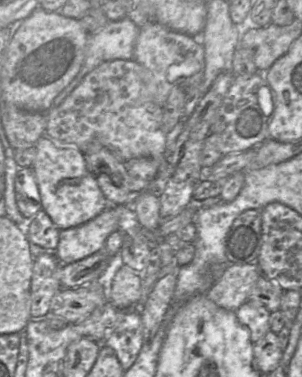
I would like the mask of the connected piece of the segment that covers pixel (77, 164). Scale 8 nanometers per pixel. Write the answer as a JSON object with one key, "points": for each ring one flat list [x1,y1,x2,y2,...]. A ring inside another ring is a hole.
{"points":[[42,136,34,145,33,170,42,210,59,230,79,226,103,212,109,205,95,177,88,171,84,154,76,146,66,146]]}

